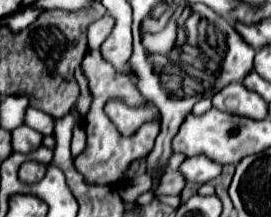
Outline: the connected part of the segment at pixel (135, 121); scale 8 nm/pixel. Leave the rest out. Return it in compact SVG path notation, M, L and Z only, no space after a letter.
M109 99L105 103L105 113L125 137L131 137L143 123L161 119L159 109L155 105L143 103L139 107L131 107L123 103L123 99Z

